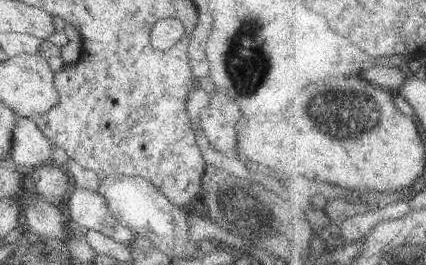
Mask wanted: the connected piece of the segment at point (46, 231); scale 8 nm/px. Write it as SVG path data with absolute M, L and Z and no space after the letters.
M35 193L27 194L16 200L21 203L20 207L26 219L26 228L39 237L49 237L49 239L59 239L59 241L65 242L67 233L65 233L65 223L63 223L60 209L43 201Z

